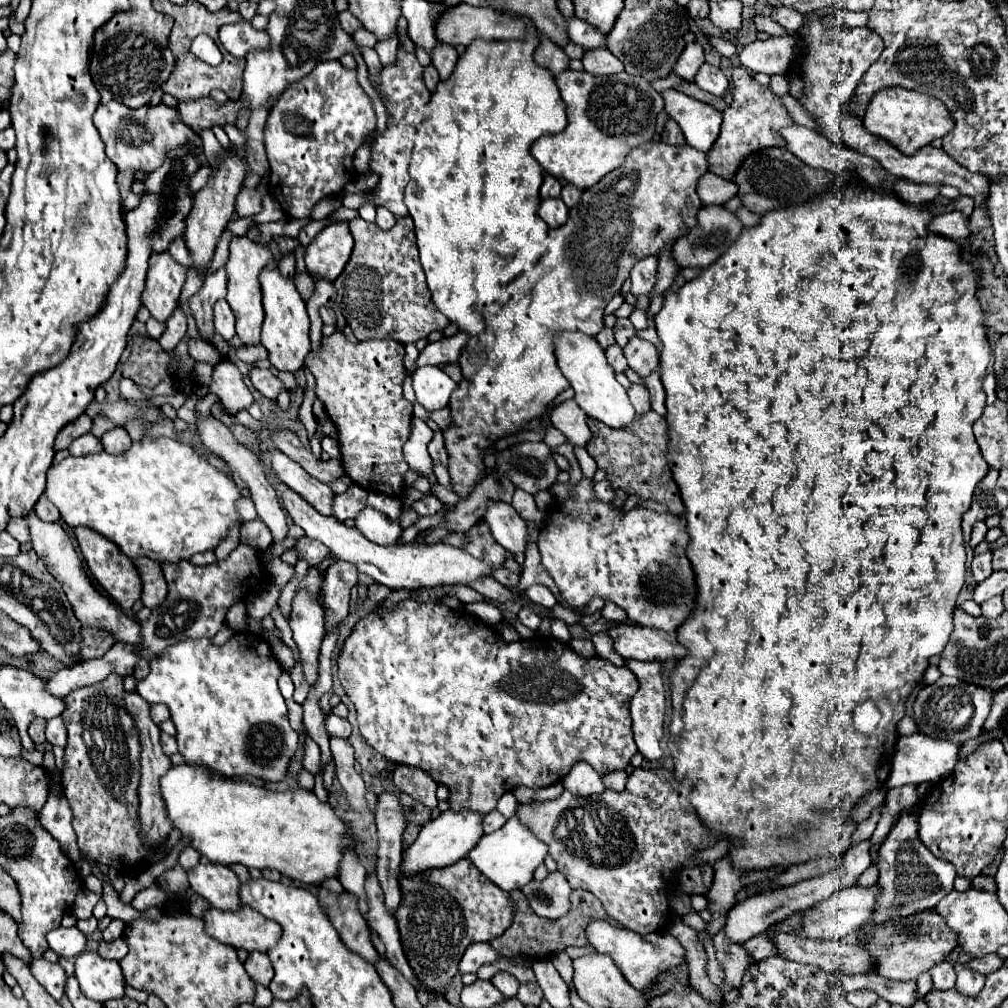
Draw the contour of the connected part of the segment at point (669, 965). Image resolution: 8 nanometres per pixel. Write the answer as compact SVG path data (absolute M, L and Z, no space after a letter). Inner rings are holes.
M591 921L591 925L587 927L587 939L596 952L609 955L615 965L619 967L619 971L623 973L623 977L639 991L649 991L655 981L659 979L659 975L665 975L669 969L675 969L679 965L683 965L683 957L685 957L685 949L681 947L681 943L669 935L669 933L651 933L645 937L641 937L635 931L629 929L619 929L609 925L607 921Z

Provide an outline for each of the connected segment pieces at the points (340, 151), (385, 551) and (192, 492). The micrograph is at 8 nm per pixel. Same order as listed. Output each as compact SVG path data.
M321 61L315 65L315 69L305 75L303 79L295 81L295 85L289 85L279 101L271 107L267 125L265 125L265 151L269 161L269 195L275 197L291 219L305 219L311 215L317 201L321 201L327 195L341 193L343 187L351 181L351 177L357 177L357 171L353 167L353 155L367 133L375 129L375 111L371 105L371 99L357 83L357 71L349 71L339 61Z
M279 485L281 499L285 503L287 513L291 515L293 523L299 525L309 539L317 539L331 549L331 553L341 559L357 565L361 573L367 573L377 583L389 589L425 589L425 587L441 587L441 585L469 585L471 581L491 575L491 565L483 565L483 561L475 561L469 553L463 553L459 547L433 543L433 545L377 545L369 541L359 529L347 527L345 523L337 521L335 517L323 517L307 505L297 493L291 493L285 485Z
M143 437L139 443L133 443L123 455L109 455L109 453L99 453L99 455L83 455L83 457L73 457L69 455L67 459L63 459L61 463L51 465L49 473L47 473L47 487L45 487L45 497L59 509L61 519L71 527L89 527L97 533L101 533L103 537L107 537L109 541L113 541L129 559L137 559L137 557L149 557L157 563L163 561L171 561L171 563L179 563L183 559L191 559L191 555L195 553L203 553L209 549L215 549L217 543L227 535L227 525L229 523L241 523L239 521L239 513L235 511L235 501L239 499L239 491L233 485L233 481L229 481L223 473L215 471L207 461L203 461L189 445L169 439L169 437Z

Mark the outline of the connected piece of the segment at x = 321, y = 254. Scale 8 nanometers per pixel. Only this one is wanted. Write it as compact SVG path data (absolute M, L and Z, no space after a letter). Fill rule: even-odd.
M335 221L323 227L309 243L305 253L305 265L311 275L325 279L337 279L353 251L353 237L347 221Z

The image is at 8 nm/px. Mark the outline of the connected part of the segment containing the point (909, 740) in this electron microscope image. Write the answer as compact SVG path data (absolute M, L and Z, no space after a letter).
M913 733L909 737L901 737L897 743L897 755L893 759L893 769L887 781L887 787L901 787L901 785L921 785L921 783L937 783L953 773L953 767L959 759L963 743L957 741L943 741L933 739L923 733Z

